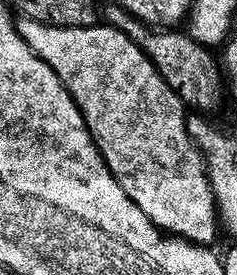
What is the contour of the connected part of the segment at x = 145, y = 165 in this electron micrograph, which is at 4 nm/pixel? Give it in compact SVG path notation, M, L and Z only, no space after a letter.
M22 18L16 27L26 45L70 91L98 153L104 158L112 178L120 182L120 190L124 190L124 194L128 194L128 198L132 198L132 202L136 202L136 206L140 206L140 210L144 210L150 221L163 232L181 236L191 244L213 245L218 228L220 232L220 213L210 189L210 179L206 177L202 153L186 129L187 109L149 58L124 33L109 26L52 28L49 24Z

